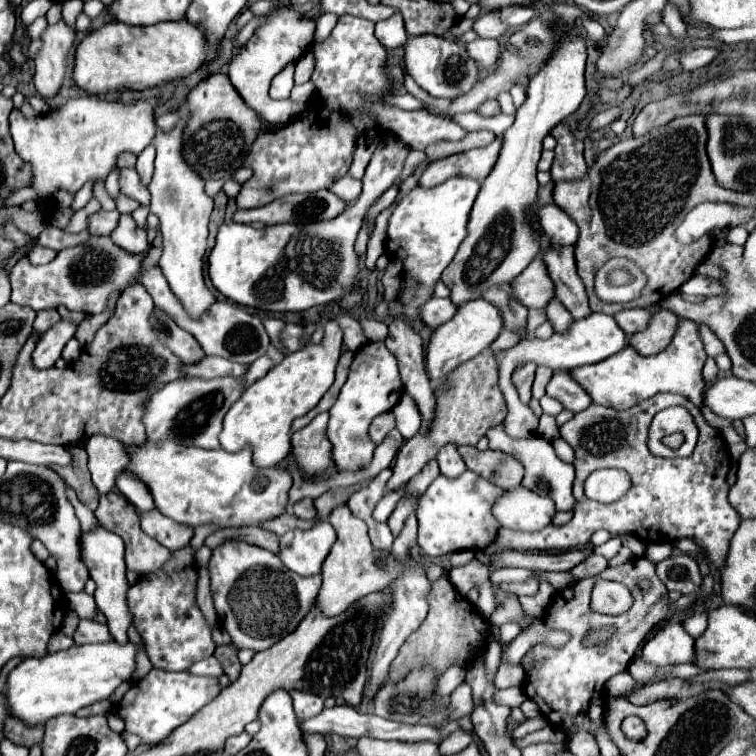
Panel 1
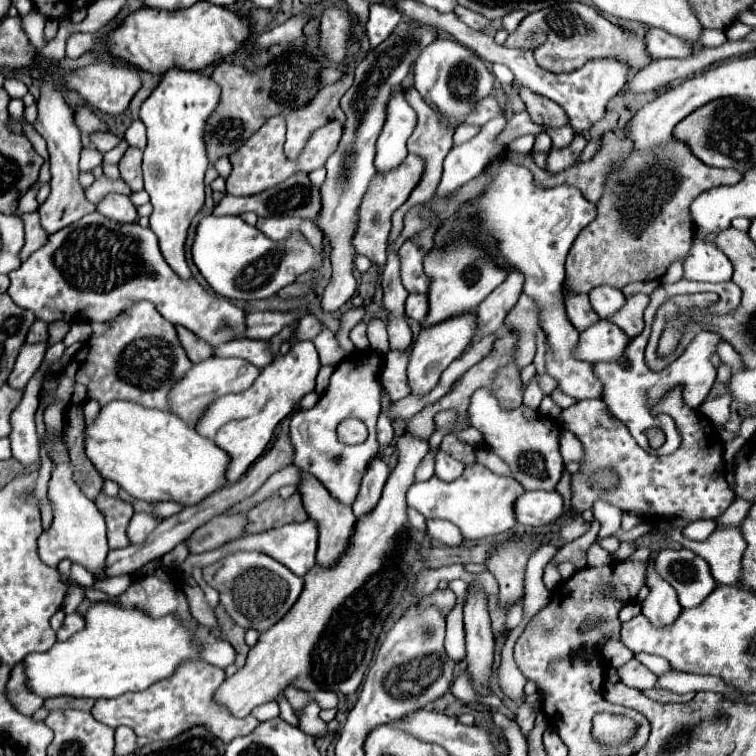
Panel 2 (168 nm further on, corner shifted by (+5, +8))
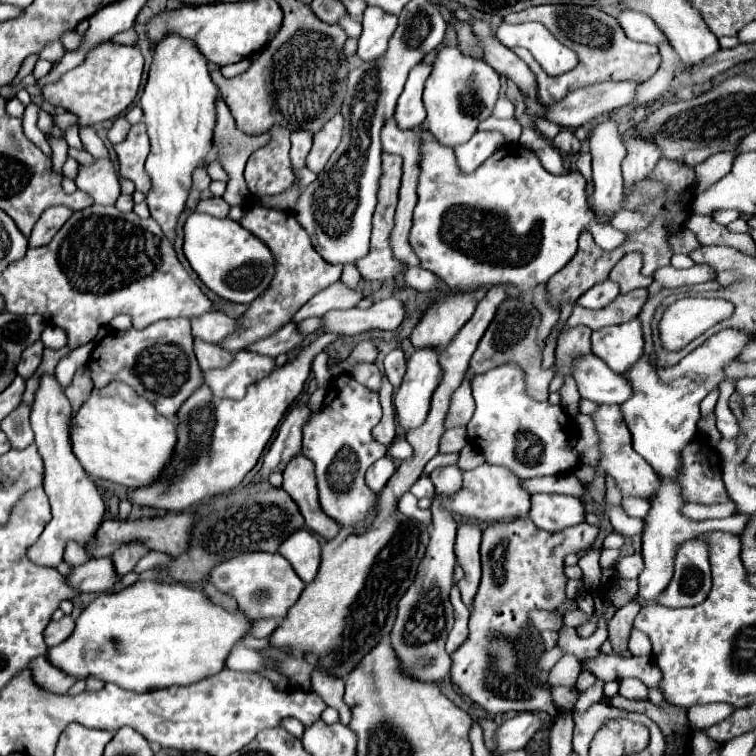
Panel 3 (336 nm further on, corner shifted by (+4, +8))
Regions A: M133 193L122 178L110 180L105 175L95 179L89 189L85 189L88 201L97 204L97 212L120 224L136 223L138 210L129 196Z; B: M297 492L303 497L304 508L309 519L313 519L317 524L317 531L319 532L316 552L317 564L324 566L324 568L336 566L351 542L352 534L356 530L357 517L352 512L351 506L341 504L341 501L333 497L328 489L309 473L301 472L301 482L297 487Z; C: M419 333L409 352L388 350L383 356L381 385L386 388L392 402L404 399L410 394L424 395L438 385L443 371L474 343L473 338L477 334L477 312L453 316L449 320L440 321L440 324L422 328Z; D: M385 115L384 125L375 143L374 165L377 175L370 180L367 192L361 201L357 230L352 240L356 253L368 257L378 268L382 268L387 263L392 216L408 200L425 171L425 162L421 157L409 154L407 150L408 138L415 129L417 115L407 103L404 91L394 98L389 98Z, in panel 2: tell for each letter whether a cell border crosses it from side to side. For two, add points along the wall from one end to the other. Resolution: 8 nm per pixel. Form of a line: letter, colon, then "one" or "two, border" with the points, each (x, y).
A: two, border (128, 196), (125, 193), (116, 191), (108, 192), (97, 204)
B: one
C: two, border (409, 352), (406, 376), (411, 393)
D: two, border (408, 153), (394, 168), (377, 174)

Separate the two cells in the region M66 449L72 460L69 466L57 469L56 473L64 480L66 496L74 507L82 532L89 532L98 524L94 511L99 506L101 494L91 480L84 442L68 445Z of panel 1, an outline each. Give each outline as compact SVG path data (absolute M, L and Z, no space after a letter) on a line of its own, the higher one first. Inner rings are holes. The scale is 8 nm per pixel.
M84 442L68 445L66 449L69 450L72 460L69 466L57 469L56 473L63 478L65 485L68 484L75 490L79 501L94 512L99 506L101 494L91 480Z
M66 484L64 486L64 490L69 503L71 503L71 506L74 507L74 514L77 516L77 519L79 519L82 532L89 532L91 529L94 529L94 527L98 524L94 512L79 501L75 490L73 490L71 486Z

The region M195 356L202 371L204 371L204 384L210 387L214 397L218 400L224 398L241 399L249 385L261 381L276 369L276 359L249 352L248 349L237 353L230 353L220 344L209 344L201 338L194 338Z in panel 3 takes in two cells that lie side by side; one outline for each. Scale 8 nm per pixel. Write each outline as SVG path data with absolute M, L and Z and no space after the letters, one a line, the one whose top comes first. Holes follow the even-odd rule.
M194 338L194 350L202 371L223 369L229 366L235 358L234 353L225 350L220 344L209 344L201 338Z
M248 349L234 354L229 366L204 371L204 384L210 387L218 400L241 399L249 385L261 381L276 369L274 357L249 352Z

